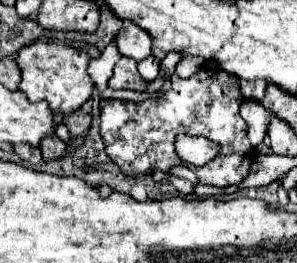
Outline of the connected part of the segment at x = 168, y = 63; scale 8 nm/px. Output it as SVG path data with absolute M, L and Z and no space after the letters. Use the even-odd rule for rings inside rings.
M170 51L170 53L160 61L160 69L162 69L162 73L164 73L166 77L174 75L174 67L176 67L178 59L180 59L180 55L178 55L176 51Z

